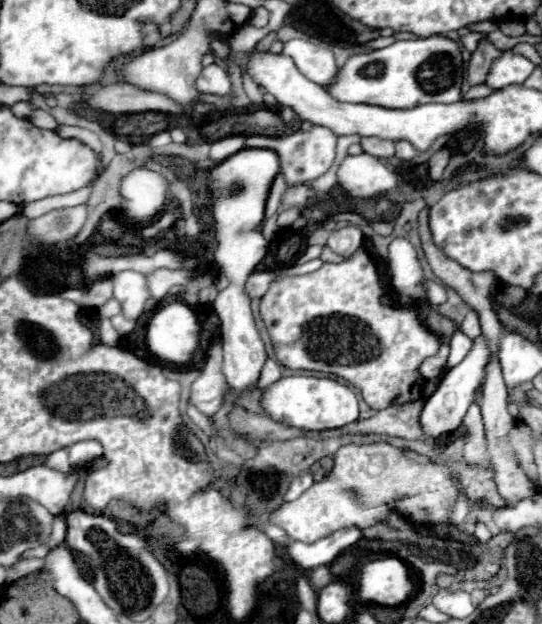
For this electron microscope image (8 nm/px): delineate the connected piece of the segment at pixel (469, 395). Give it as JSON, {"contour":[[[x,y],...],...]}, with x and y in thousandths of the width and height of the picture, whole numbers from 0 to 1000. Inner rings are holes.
{"contour":[[[891,537],[876,540],[876,543],[873,543],[873,556],[869,556],[865,566],[858,569],[858,575],[854,575],[839,591],[832,591],[832,595],[817,604],[817,611],[810,614],[806,627],[803,627],[795,636],[784,639],[784,655],[780,655],[780,662],[777,662],[777,681],[780,681],[784,694],[788,694],[788,707],[792,707],[792,704],[795,704],[795,707],[806,707],[806,704],[814,704],[817,697],[839,691],[839,688],[851,681],[851,675],[854,675],[854,668],[858,668],[865,649],[873,646],[876,627],[891,617],[895,588],[899,588],[899,582],[902,582],[906,575],[910,575],[910,566],[906,566],[906,559],[902,559],[899,543],[895,543]]]}

